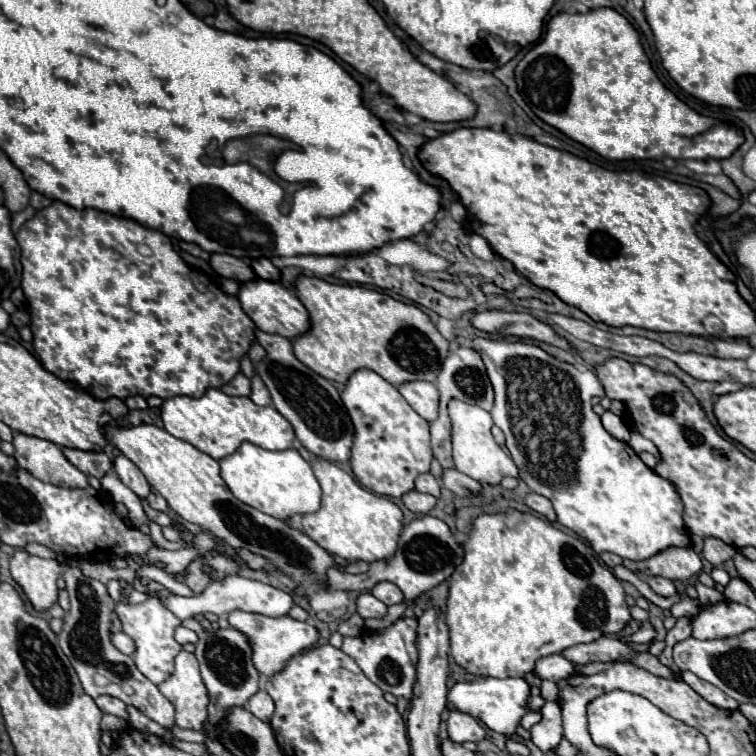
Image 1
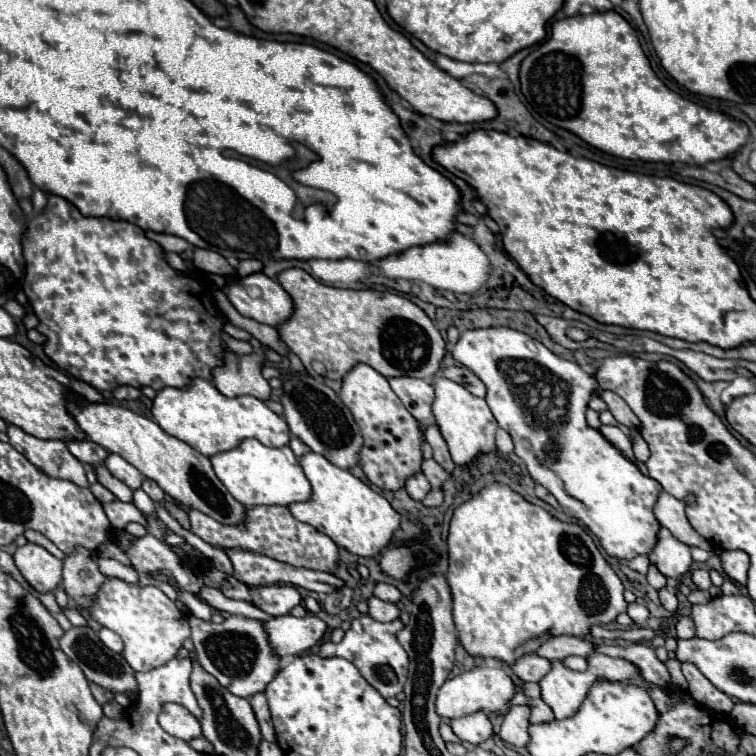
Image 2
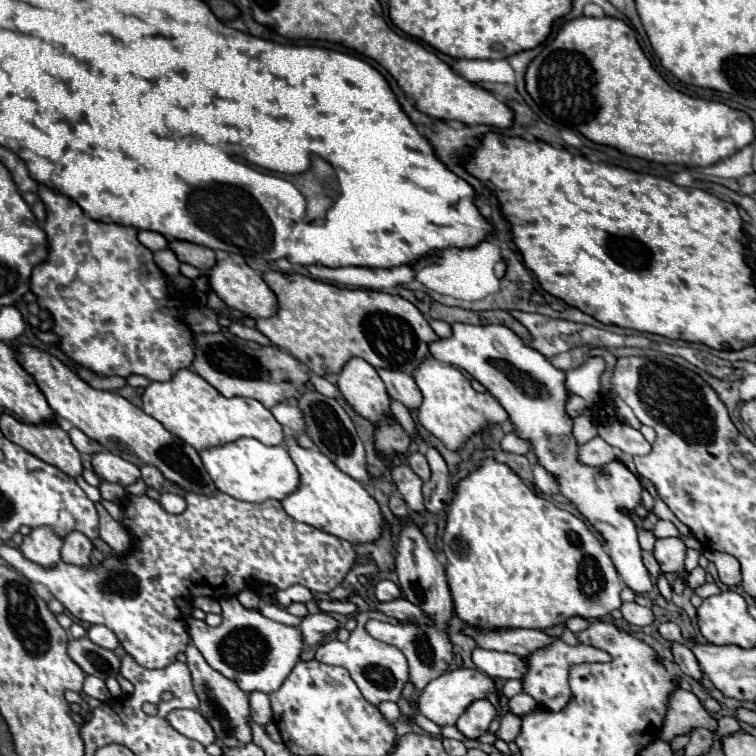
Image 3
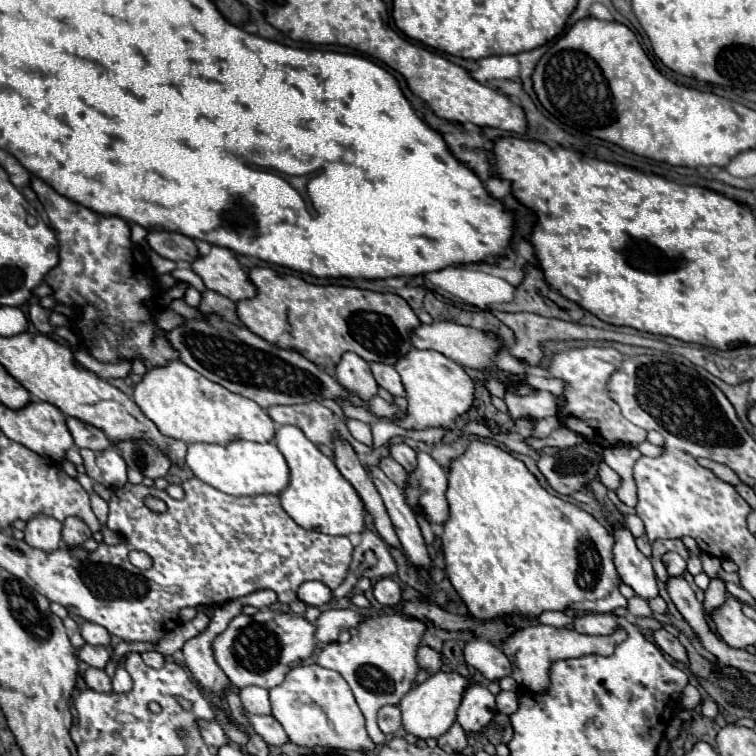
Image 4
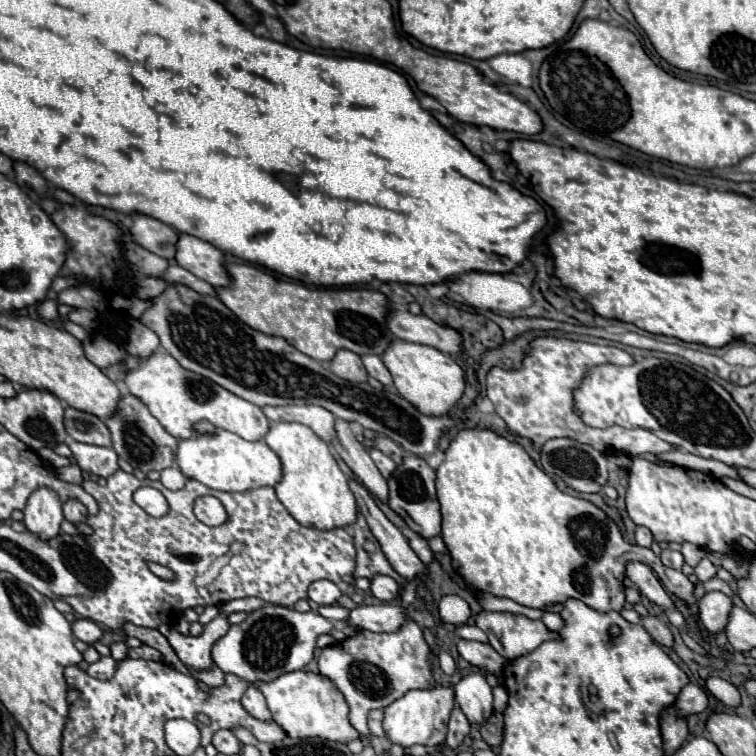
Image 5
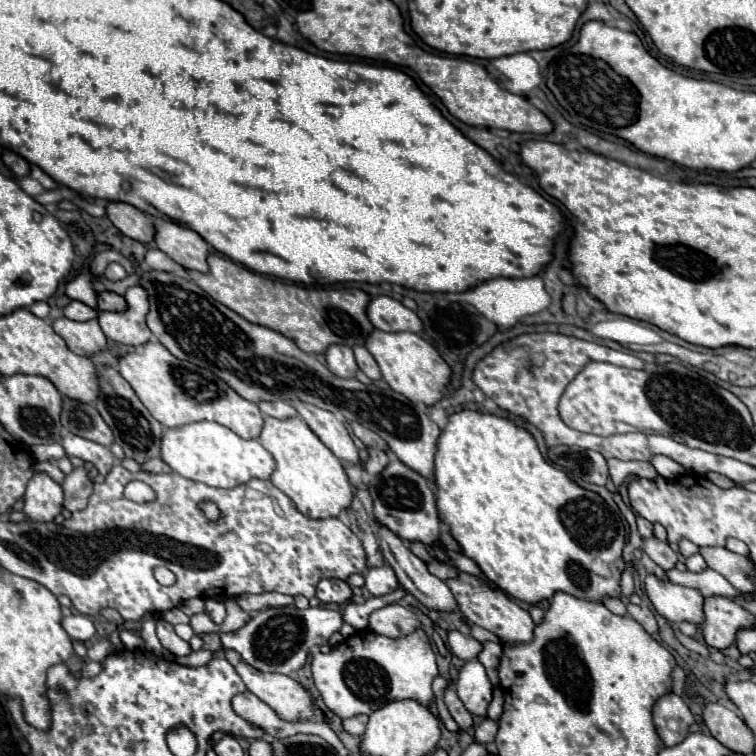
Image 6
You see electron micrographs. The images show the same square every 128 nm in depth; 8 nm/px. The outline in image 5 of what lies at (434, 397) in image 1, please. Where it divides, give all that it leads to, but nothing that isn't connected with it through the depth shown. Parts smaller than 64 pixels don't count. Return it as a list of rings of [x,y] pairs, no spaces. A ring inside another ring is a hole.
[[[364,354],[364,356],[360,356],[360,358],[362,358],[362,364],[364,364],[366,372],[368,372],[372,378],[376,378],[378,382],[382,382],[384,386],[390,386],[390,384],[392,384],[392,376],[390,376],[390,372],[384,368],[380,356],[376,356],[376,354]]]

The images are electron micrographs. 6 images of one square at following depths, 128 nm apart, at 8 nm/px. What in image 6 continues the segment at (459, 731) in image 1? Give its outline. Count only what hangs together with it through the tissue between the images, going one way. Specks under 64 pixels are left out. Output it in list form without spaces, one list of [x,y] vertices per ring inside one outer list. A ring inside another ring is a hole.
[[[476,658],[468,660],[460,668],[458,682],[456,682],[456,692],[458,692],[458,698],[464,702],[464,706],[472,714],[486,716],[486,708],[492,700],[492,684],[486,676],[484,666]]]

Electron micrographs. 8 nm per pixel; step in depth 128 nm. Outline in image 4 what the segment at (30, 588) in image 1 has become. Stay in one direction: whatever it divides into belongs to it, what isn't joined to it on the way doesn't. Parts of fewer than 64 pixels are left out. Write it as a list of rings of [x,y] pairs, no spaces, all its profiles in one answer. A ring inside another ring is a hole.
[[[38,514],[26,522],[26,542],[32,544],[34,548],[44,548],[50,552],[52,548],[60,548],[62,540],[62,522],[58,522],[52,516]]]

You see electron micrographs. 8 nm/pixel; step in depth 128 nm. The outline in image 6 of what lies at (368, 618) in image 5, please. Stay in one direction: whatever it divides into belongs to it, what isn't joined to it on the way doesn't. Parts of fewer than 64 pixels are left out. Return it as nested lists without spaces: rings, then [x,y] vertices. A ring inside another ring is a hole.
[[[388,604],[370,614],[370,628],[388,638],[404,638],[420,628],[416,614],[402,604]]]

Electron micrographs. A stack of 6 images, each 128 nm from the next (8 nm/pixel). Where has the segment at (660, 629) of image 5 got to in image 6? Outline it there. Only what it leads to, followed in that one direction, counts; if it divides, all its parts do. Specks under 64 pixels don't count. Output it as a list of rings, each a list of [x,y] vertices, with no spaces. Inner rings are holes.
[[[626,604],[626,610],[628,610],[628,616],[634,618],[648,634],[656,634],[658,632],[658,624],[654,620],[654,614],[650,612],[650,608],[646,606],[636,606],[636,604]]]

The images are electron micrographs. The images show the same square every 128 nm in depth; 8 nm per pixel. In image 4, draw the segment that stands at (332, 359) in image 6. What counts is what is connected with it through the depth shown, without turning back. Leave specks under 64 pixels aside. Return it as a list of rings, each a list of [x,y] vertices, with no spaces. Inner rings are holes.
[[[354,352],[342,354],[336,366],[336,380],[340,380],[344,388],[352,388],[352,392],[360,392],[364,400],[368,400],[368,396],[378,394],[378,384],[370,372],[370,364],[360,356],[356,356]]]

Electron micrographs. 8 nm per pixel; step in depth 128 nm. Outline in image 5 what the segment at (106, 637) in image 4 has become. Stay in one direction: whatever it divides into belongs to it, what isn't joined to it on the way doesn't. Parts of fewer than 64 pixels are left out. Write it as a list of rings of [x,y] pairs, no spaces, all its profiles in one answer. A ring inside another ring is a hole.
[[[88,618],[74,620],[72,622],[72,632],[74,632],[74,636],[78,640],[82,640],[86,644],[94,644],[94,642],[98,642],[102,638],[102,628],[96,622],[88,620]]]

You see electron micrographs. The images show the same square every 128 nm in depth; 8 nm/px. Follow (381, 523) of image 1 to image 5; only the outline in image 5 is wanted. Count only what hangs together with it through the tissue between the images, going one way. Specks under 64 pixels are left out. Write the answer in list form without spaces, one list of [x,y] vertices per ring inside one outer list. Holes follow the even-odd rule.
[[[296,422],[270,424],[264,442],[278,454],[282,462],[282,478],[274,486],[280,502],[302,526],[320,530],[344,528],[356,522],[356,500],[348,488],[348,478],[338,468],[328,444],[308,426]]]

